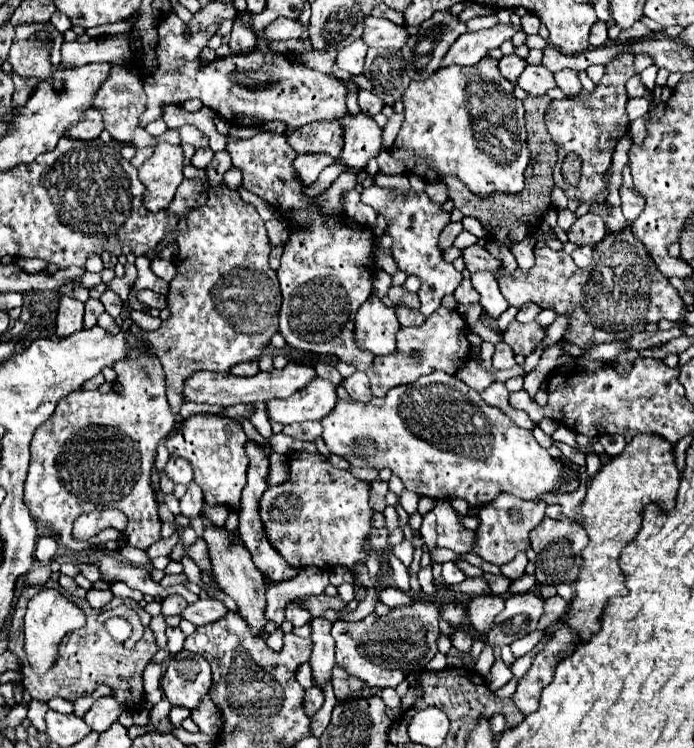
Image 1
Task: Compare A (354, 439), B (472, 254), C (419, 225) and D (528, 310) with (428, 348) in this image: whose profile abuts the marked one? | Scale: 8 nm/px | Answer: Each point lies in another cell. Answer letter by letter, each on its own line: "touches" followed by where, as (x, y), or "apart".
A: touches (414, 381)
B: apart
C: touches (434, 311)
D: apart

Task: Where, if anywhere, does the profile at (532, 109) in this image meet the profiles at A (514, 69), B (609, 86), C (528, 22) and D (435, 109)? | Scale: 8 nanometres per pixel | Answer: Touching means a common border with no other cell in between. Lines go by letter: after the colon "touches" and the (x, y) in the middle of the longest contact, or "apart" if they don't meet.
A: apart
B: touches (553, 143)
C: apart
D: touches (524, 171)

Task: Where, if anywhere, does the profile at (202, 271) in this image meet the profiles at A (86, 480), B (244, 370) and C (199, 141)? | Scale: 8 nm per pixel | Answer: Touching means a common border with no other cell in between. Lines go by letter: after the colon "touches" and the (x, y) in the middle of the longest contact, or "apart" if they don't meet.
A: touches (165, 386)
B: touches (240, 363)
C: apart

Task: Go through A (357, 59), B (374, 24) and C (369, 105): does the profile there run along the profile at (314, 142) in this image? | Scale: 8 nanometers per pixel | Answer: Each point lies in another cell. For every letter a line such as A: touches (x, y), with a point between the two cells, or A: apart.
A: apart
B: apart
C: apart

